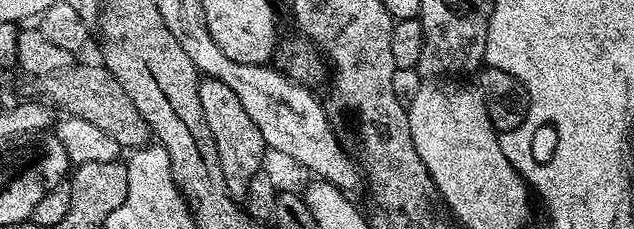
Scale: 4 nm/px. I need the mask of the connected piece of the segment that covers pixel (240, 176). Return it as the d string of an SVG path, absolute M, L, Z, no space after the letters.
M209 79L199 80L200 107L204 107L204 119L208 119L208 127L212 131L212 139L216 143L216 151L220 159L220 171L224 171L224 183L230 196L242 199L251 192L254 177L263 168L262 156L268 153L260 129L252 119L248 119L248 111L240 107L240 99L232 87L224 87L224 83Z

